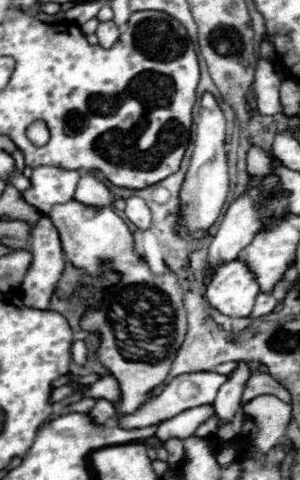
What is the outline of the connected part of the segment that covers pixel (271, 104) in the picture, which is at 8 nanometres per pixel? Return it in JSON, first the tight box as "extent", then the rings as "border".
{"extent":[255,60,281,114],"border":[[[259,60],[255,68],[255,96],[257,96],[257,112],[259,114],[277,114],[281,112],[279,102],[279,88],[281,88],[281,76],[275,72],[273,64],[267,60]]]}

